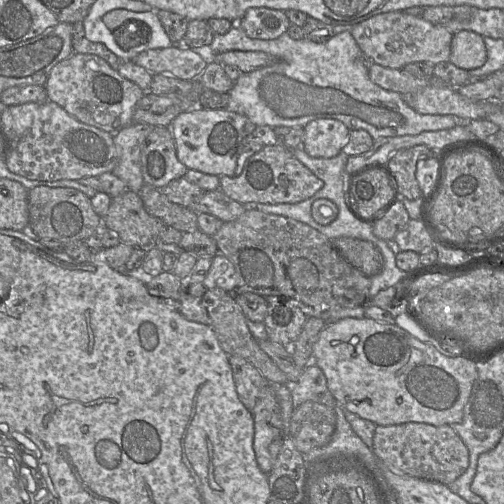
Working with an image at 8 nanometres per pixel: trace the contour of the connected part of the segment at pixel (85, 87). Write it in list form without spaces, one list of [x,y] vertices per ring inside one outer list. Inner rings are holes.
[[[76,52],[51,69],[44,87],[49,101],[57,103],[80,122],[112,134],[133,123],[132,116],[134,109],[146,93],[137,84],[121,76],[103,58],[94,54]]]

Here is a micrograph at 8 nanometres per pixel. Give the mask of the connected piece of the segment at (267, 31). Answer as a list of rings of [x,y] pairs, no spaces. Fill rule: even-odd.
[[[252,7],[236,25],[250,38],[272,40],[285,33],[290,24],[282,10]]]

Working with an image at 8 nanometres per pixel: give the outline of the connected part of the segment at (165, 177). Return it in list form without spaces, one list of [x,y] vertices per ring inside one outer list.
[[[157,126],[150,132],[141,150],[140,166],[144,184],[155,189],[184,177],[188,168],[177,158],[170,127]]]

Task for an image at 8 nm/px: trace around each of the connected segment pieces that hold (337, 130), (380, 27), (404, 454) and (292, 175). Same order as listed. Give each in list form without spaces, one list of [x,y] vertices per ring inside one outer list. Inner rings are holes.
[[[316,119],[303,129],[302,148],[313,158],[333,158],[342,151],[349,140],[350,130],[336,119]]]
[[[405,11],[374,15],[350,27],[350,32],[369,62],[392,69],[402,69],[412,62],[427,61],[436,65],[449,61],[454,34],[442,26]]]
[[[409,422],[398,425],[378,425],[374,432],[372,451],[377,459],[395,472],[419,479],[449,485],[469,466],[469,450],[450,425],[434,426]]]
[[[280,142],[272,146],[264,146],[252,155],[244,164],[239,176],[218,176],[219,189],[232,200],[246,207],[250,204],[294,204],[312,197],[324,185],[312,171],[304,166]]]

